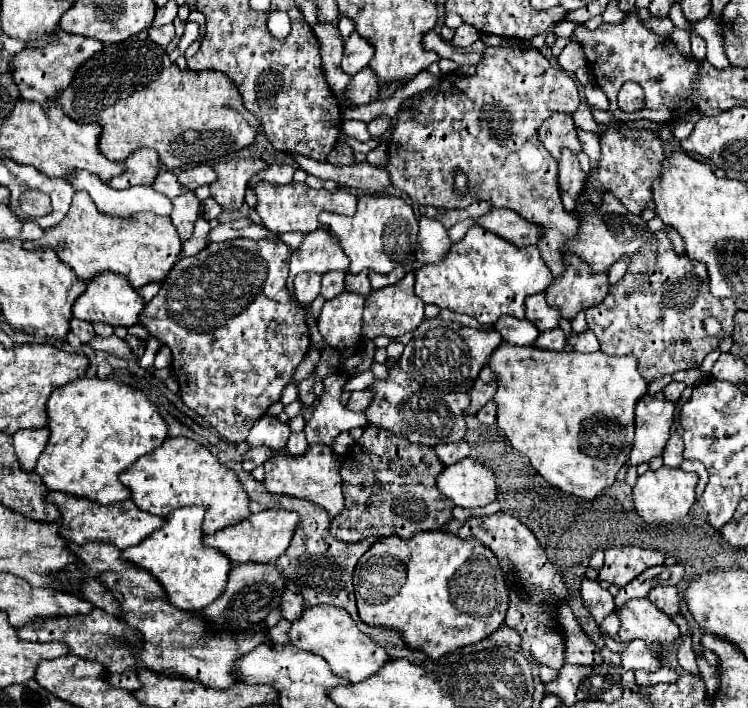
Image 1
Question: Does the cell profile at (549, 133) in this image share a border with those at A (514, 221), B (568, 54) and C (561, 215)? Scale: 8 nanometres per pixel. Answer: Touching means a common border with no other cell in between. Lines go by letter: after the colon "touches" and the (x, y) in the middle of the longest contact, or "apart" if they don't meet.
A: apart
B: apart
C: touches (541, 141)

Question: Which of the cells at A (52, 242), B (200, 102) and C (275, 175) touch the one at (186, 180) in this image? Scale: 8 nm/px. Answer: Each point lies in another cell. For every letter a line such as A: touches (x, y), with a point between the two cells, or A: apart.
A: apart
B: touches (193, 166)
C: apart

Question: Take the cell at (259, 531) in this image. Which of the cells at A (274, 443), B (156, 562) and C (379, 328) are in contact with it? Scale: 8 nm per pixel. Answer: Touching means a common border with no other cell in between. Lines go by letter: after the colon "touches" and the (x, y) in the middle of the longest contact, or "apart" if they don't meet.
A: apart
B: touches (215, 550)
C: apart

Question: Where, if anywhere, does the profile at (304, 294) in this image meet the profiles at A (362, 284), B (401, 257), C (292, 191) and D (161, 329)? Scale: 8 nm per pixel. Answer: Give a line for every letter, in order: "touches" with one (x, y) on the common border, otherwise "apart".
A: apart
B: apart
C: apart
D: touches (296, 300)

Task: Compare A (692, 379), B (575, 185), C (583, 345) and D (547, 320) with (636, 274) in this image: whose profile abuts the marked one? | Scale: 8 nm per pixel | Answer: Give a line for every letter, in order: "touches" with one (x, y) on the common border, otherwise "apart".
A: touches (685, 369)
B: apart
C: touches (595, 337)
D: apart

